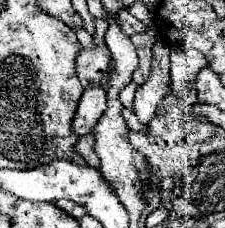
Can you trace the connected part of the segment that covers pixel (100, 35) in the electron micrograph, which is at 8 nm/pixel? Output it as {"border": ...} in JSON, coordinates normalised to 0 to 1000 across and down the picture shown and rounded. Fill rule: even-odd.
{"border":[[[436,79],[418,88],[418,149],[409,149],[409,184],[418,211],[364,211],[347,228],[347,263],[338,263],[338,333],[356,351],[356,368],[373,386],[409,386],[409,377],[444,377],[444,342],[462,316],[480,316],[480,281],[489,281],[489,228],[462,193],[462,149],[480,132],[480,96]]]}

